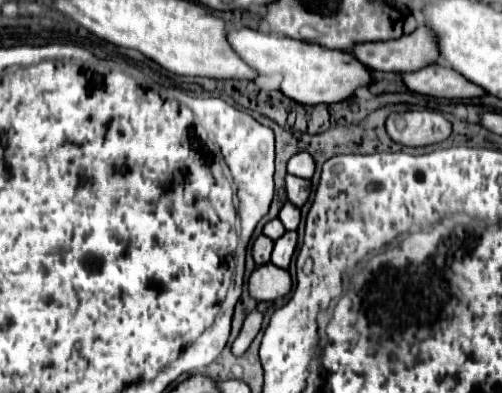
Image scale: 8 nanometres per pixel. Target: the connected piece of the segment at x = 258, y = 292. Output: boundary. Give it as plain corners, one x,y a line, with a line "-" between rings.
263,264
253,270
249,276
249,294
257,302
273,302
277,298
283,298
291,290
291,276
287,270
269,264

